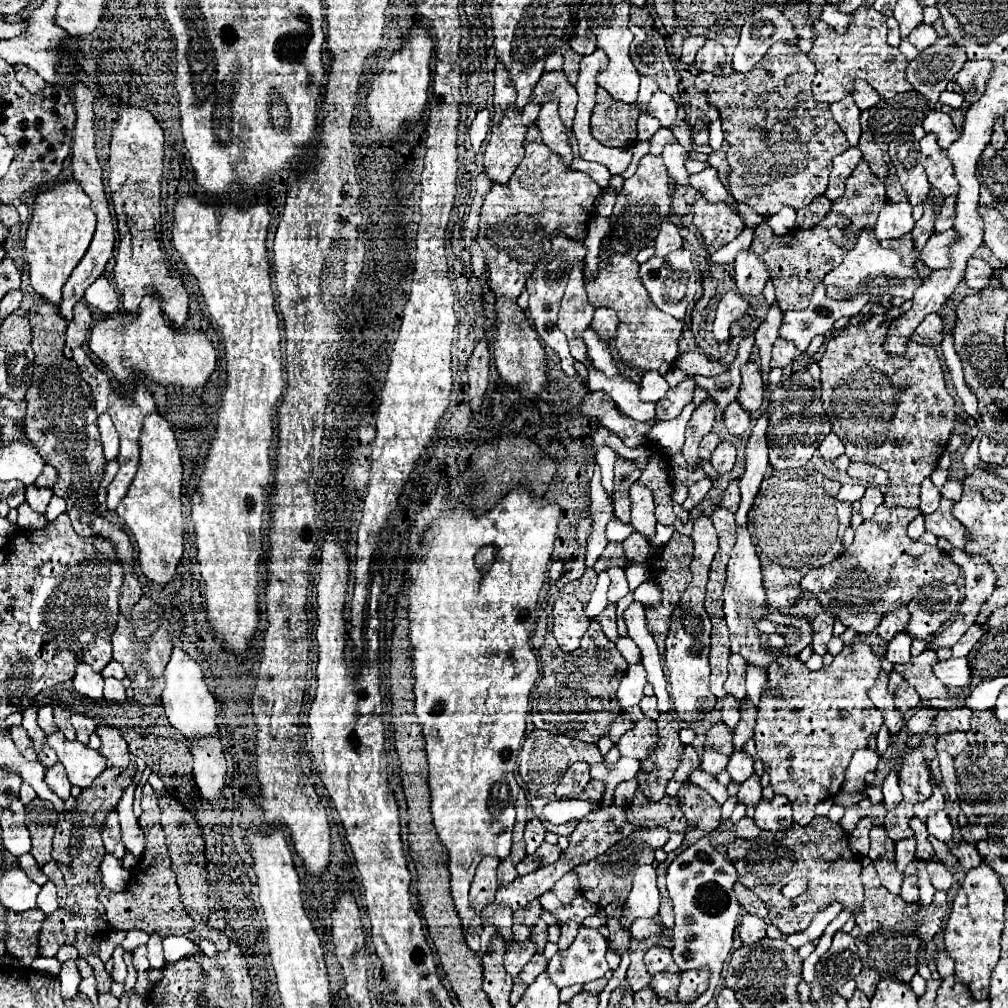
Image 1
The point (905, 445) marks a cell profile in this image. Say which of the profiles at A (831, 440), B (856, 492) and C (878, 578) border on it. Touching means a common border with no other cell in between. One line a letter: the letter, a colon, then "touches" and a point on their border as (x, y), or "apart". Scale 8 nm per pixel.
A: touches (840, 440)
B: apart
C: touches (899, 505)

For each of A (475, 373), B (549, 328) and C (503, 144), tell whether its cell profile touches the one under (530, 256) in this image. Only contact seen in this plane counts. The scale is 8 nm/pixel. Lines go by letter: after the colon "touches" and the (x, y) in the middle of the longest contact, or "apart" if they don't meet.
A: touches (490, 351)
B: touches (549, 251)
C: touches (518, 164)

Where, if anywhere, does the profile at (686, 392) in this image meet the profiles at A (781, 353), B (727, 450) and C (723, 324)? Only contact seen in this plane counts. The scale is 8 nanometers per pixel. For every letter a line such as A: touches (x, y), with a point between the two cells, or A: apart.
A: apart
B: apart
C: apart

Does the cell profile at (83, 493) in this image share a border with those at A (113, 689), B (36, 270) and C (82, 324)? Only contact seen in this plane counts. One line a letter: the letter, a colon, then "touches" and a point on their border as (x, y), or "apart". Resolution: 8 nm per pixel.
A: apart
B: touches (51, 302)
C: touches (64, 343)

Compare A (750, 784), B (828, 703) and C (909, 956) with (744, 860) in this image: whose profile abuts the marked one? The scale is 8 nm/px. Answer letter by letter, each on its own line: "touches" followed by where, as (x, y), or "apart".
A: apart
B: touches (806, 824)
C: touches (863, 892)

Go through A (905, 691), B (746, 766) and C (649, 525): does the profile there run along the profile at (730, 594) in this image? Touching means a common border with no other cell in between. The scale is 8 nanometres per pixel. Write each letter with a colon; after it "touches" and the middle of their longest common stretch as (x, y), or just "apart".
A: apart
B: apart
C: apart

